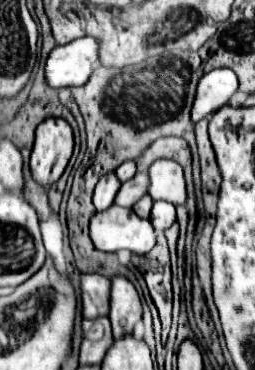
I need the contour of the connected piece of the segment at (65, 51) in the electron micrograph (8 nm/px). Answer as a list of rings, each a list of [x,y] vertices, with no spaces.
[[[91,36],[55,46],[47,58],[45,78],[53,88],[83,86],[99,60],[99,40]]]

